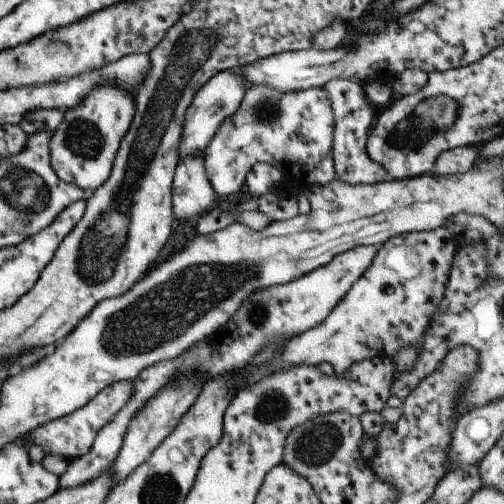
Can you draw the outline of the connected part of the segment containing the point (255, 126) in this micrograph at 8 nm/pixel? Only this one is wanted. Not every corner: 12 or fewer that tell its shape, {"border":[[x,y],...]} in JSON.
{"border":[[250,86],[204,150],[217,196],[256,162],[337,180],[324,87]]}

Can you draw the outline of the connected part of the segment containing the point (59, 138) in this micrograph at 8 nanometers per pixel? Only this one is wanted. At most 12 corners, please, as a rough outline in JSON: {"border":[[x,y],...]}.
{"border":[[102,82],[49,142],[61,181],[110,176],[136,95]]}

